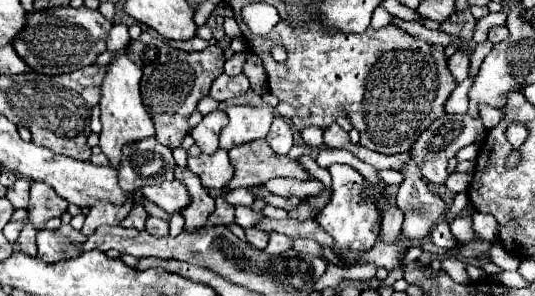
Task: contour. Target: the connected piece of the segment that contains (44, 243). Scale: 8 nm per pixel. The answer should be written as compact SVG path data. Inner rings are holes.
M62 225L56 231L38 231L38 257L44 263L58 263L64 259L78 257L84 249L86 237L72 225ZM78 245L78 249L76 249Z

